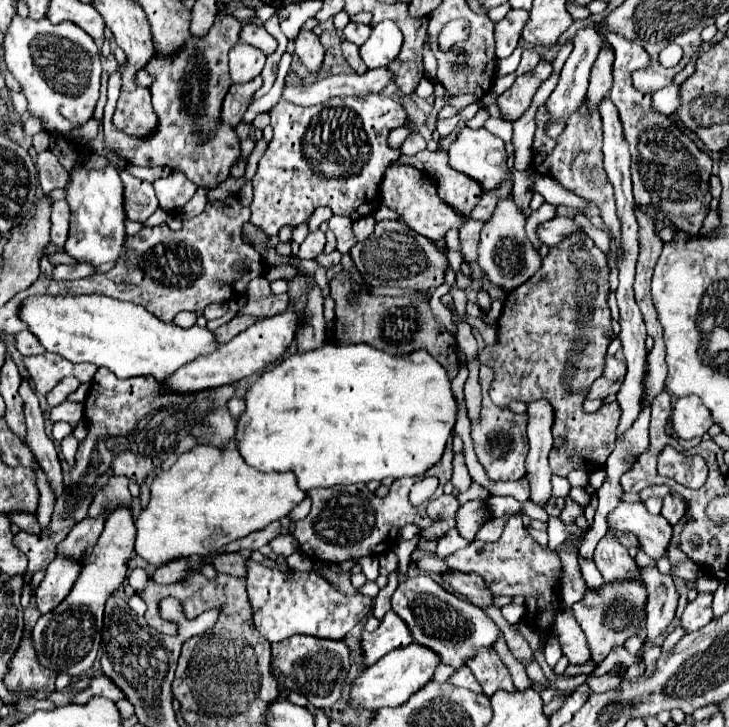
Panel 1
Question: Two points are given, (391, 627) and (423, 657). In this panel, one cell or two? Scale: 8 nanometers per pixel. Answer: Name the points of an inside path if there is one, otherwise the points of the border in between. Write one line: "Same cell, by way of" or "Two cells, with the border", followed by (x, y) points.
Two cells, with the border (367, 667), (376, 664), (378, 660), (381, 660), (392, 650), (408, 646), (408, 644), (414, 641)

